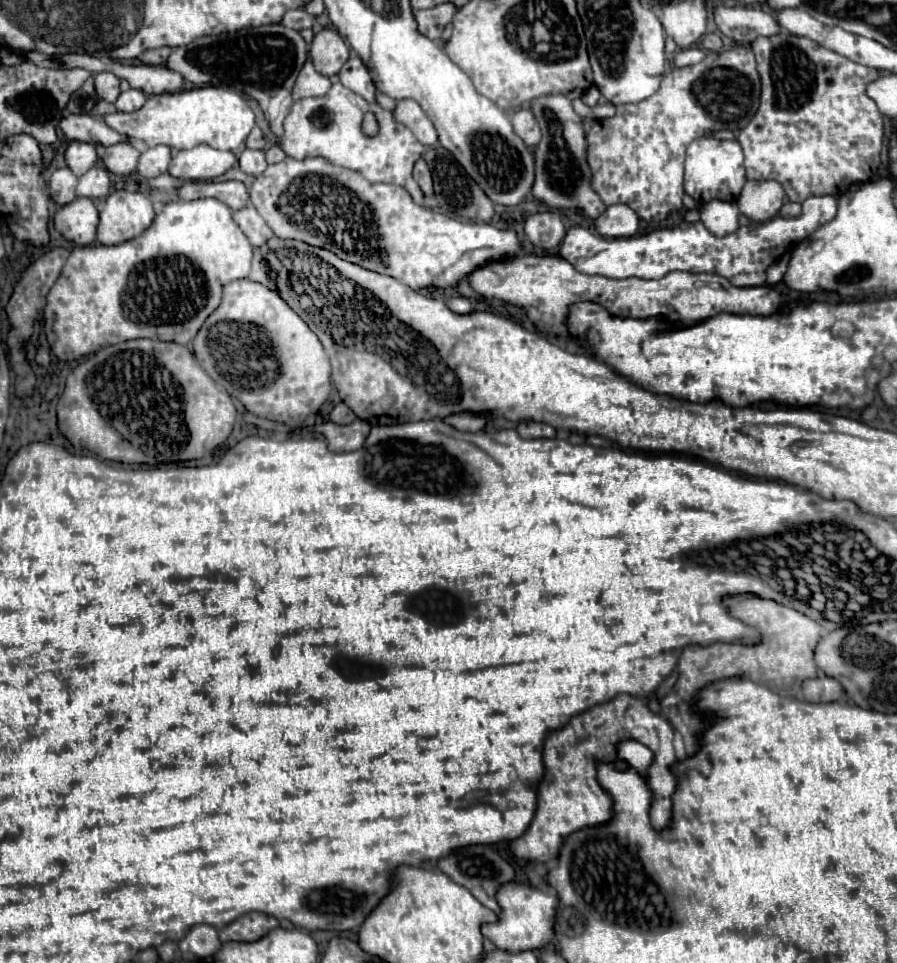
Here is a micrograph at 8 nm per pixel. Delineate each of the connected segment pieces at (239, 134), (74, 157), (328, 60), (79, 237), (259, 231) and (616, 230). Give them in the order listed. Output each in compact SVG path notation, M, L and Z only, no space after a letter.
M198 87L180 93L150 95L142 109L132 113L108 113L104 115L104 123L120 135L144 141L148 147L164 143L174 149L192 149L200 143L208 143L216 149L230 151L244 145L246 137L256 125L254 113L246 99L224 87Z
M70 141L68 149L66 149L66 163L72 169L72 173L76 173L76 177L80 177L88 169L92 169L96 159L98 159L96 145L82 143L82 141Z
M322 29L312 39L310 57L318 73L332 77L340 73L342 65L348 61L350 47L334 29Z
M76 197L76 201L58 207L54 215L54 227L64 239L90 245L96 237L98 209L94 207L92 199Z
M246 205L240 211L234 211L232 217L254 247L262 245L266 239L270 239L274 235L272 229L266 225L266 221L258 215L258 211L252 205Z
M610 205L594 225L604 237L632 237L638 231L640 219L628 209L628 205Z

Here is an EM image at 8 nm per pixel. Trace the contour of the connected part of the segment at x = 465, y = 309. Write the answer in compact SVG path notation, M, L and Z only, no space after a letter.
M452 295L448 299L448 307L454 311L454 313L470 313L472 311L472 305L466 297L460 297L460 295Z

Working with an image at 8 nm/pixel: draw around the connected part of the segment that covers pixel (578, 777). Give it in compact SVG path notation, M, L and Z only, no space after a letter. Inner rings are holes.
M618 695L610 703L594 705L586 709L584 713L570 719L568 725L562 729L556 729L548 735L544 745L544 777L536 787L538 795L538 809L518 839L510 841L510 851L520 859L528 861L550 861L556 859L562 841L572 831L578 831L588 825L606 823L612 815L612 799L596 781L596 761L614 761L616 755L616 743L622 739L636 739L644 743L648 749L654 751L654 763L648 771L648 785L654 793L654 803L650 809L650 819L654 829L664 829L670 821L670 795L676 787L676 777L672 775L670 767L676 761L672 739L674 731L666 717L656 715L648 709L648 705L640 697L632 695ZM594 753L594 755L584 755Z

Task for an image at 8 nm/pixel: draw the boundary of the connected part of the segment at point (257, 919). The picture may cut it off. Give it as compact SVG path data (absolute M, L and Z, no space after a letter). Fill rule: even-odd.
M246 913L222 929L224 941L256 941L278 927L278 919L262 913ZM264 925L264 929L262 929Z

